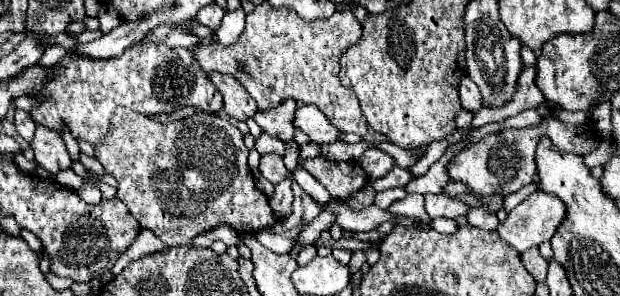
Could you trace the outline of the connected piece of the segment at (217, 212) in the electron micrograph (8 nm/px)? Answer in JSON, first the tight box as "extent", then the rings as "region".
{"extent":[94,110,280,246],"region":[[[116,110],[108,134],[94,146],[94,158],[104,166],[108,176],[116,178],[116,196],[128,206],[138,224],[152,230],[168,246],[192,246],[196,236],[220,224],[234,228],[238,234],[254,234],[280,222],[268,198],[254,186],[254,176],[246,164],[248,148],[242,142],[242,132],[218,114],[200,112],[190,118],[160,124],[132,110]]]}

